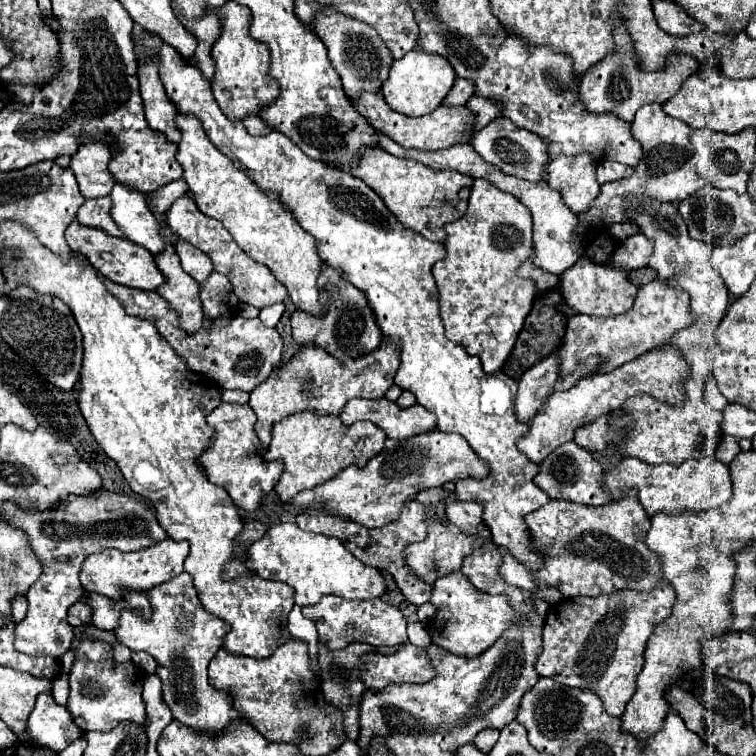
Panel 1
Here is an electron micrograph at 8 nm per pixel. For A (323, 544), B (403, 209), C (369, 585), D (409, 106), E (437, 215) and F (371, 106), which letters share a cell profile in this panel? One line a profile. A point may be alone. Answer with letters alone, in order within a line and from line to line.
A C
B E
D
F

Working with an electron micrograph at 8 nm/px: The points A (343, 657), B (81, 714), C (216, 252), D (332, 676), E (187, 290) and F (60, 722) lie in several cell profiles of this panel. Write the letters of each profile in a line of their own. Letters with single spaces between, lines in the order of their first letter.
A D
B
C
E
F

